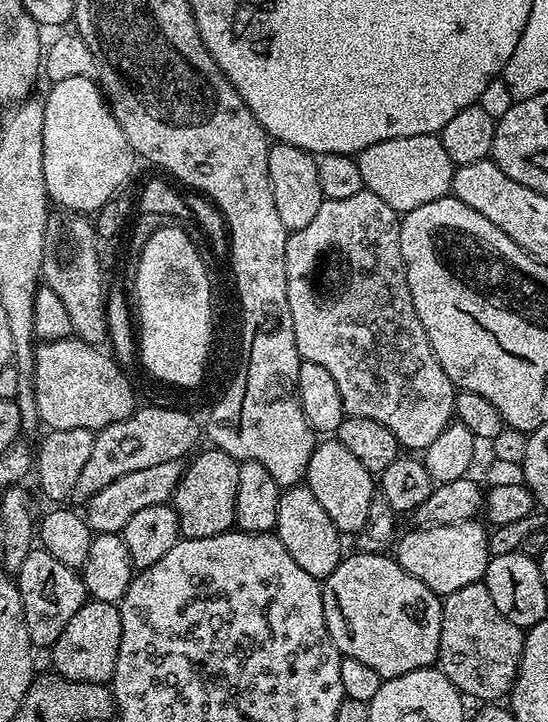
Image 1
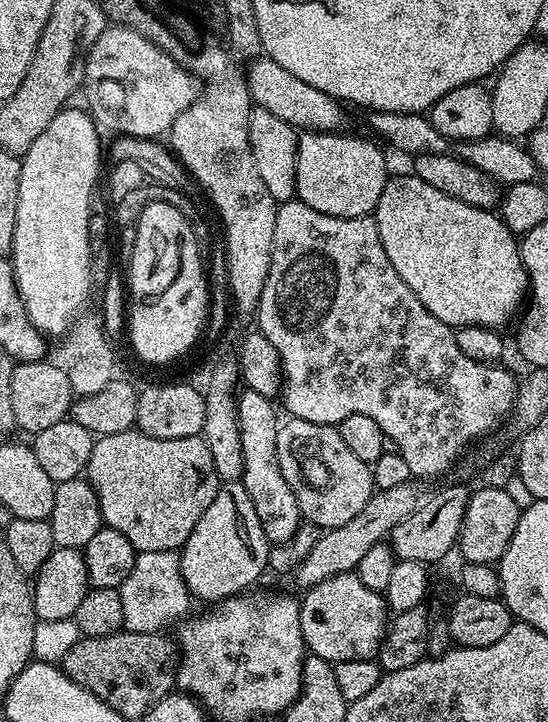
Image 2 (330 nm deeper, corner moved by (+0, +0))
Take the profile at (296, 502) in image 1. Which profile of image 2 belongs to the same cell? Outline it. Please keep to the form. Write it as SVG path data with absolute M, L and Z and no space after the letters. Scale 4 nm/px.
M241 391L236 401L236 417L242 438L244 489L254 502L254 510L258 510L258 522L262 522L262 530L268 541L281 544L300 528L302 517L298 498L294 498L294 490L290 490L290 482L282 478L282 470L278 466L278 419L272 404L275 403L267 396Z

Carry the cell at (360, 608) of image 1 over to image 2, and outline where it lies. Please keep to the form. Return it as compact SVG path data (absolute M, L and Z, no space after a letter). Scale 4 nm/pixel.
M355 571L340 573L309 587L300 600L300 621L305 649L311 655L329 660L332 665L351 660L371 660L379 657L380 645L390 624L390 609L381 593L370 590L357 578Z

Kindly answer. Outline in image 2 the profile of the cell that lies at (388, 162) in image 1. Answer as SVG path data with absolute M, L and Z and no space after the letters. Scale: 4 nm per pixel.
M267 58L259 59L251 61L253 64L249 66L248 76L246 75L248 93L252 95L252 103L255 107L270 110L270 114L282 118L282 122L297 130L332 134L343 129L340 127L344 124L345 105L341 101L302 82L302 78L294 78L294 74L290 74L290 70L282 70L278 62Z

